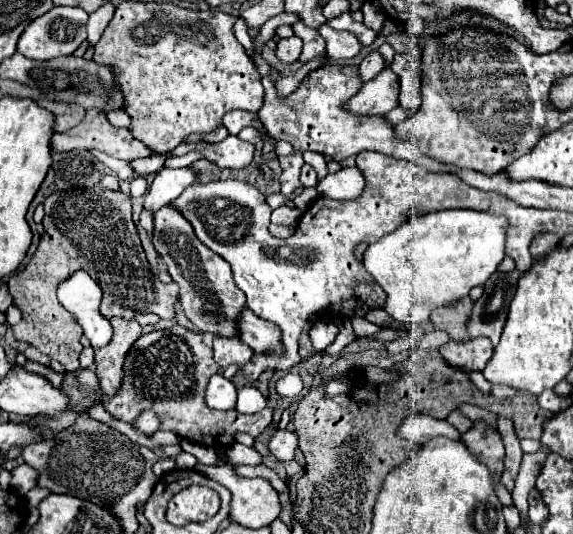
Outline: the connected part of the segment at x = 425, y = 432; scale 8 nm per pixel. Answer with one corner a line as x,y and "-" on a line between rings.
412,415
408,419
402,421
402,425
398,427
398,433
408,439
408,441
414,441
414,443
424,443
432,437
438,437
438,435
444,435
444,437
450,437
450,439
458,439
460,433
446,421
440,421
440,419
434,419
430,415

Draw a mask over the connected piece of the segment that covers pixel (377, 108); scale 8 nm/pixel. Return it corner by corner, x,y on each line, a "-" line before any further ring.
386,67
346,103
346,109
358,115
386,115
398,107
398,75

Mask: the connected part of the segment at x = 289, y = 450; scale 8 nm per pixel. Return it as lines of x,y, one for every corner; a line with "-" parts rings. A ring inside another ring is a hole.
278,431
272,439
270,439
270,453
274,453
280,461
292,461
294,453
298,449
298,435
294,431

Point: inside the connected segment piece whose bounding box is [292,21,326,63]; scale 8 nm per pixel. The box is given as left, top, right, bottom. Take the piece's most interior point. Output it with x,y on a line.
314,45

